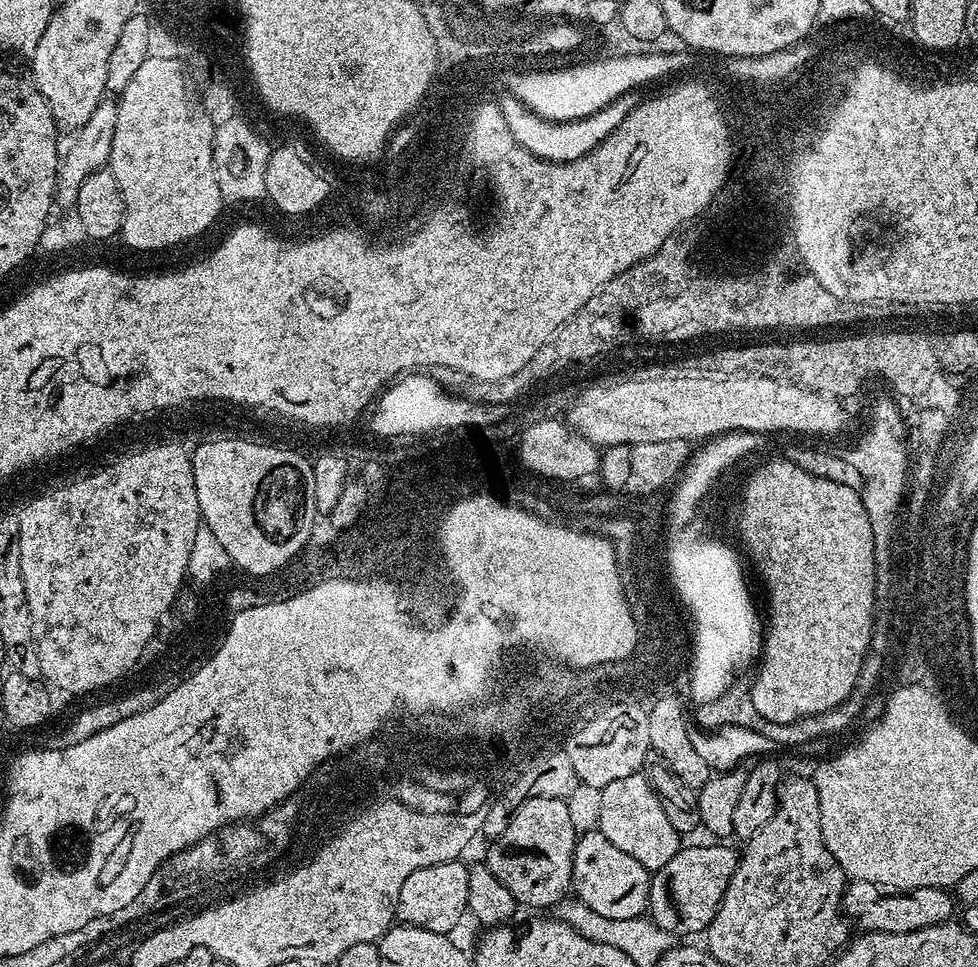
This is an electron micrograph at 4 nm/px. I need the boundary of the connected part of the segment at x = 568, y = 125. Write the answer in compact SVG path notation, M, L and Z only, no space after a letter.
M501 91L500 96L496 98L499 109L502 110L502 116L506 120L506 124L510 128L510 132L514 135L515 140L526 150L530 150L536 157L550 161L572 161L578 157L585 156L590 150L594 149L605 140L617 128L629 114L636 108L640 102L639 97L633 91L620 95L612 103L608 103L602 110L596 111L592 115L583 116L578 120L548 120L542 118L537 112L530 110L526 105L517 98L513 92Z

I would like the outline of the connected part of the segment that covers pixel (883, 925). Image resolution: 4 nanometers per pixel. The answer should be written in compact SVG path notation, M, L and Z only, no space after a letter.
M852 880L844 890L842 911L849 921L860 920L864 932L906 934L951 921L952 904L954 905L953 893L943 888L915 888L909 892L898 892L885 890L874 882Z

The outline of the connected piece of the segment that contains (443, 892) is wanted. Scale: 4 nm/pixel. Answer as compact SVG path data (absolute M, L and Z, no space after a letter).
M458 859L414 870L414 874L402 882L402 894L398 894L396 903L396 920L404 926L452 934L459 926L460 919L468 912L469 865L464 863L463 859Z

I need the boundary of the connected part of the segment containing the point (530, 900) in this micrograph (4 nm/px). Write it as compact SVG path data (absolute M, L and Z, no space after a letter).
M550 796L532 797L530 801L531 804L518 806L506 830L491 841L492 849L488 852L486 863L494 878L510 890L517 905L551 909L565 899L569 891L578 833L570 820L567 799Z

